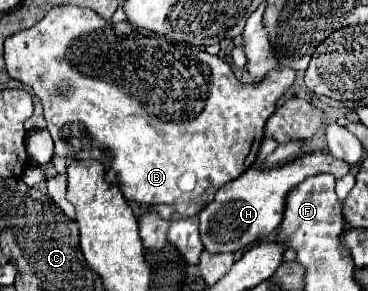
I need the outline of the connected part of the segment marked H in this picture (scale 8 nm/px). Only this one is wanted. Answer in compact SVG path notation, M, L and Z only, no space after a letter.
M318 149L302 156L300 160L288 162L278 168L252 166L240 178L232 180L232 184L220 188L216 198L198 214L200 238L204 248L208 252L236 252L270 236L284 218L284 204L290 190L296 188L302 180L322 172L340 178L350 172L350 164L334 158L328 150Z

